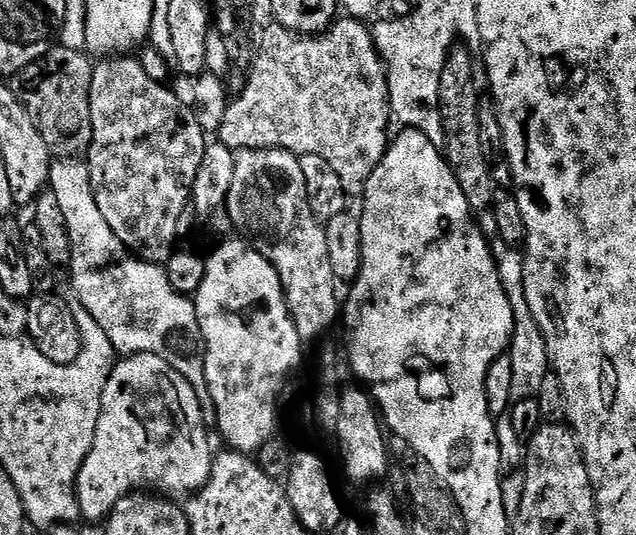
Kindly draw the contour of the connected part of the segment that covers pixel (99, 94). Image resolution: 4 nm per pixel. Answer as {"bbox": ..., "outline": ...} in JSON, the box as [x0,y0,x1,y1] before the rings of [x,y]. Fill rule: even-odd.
{"bbox":[86,56,206,264],"outline":[[[117,56],[107,60],[100,60],[93,65],[92,83],[90,84],[90,116],[92,117],[92,143],[86,155],[86,165],[90,172],[92,191],[94,192],[94,204],[98,204],[98,212],[106,219],[106,224],[118,236],[120,243],[124,245],[125,251],[131,252],[135,257],[144,259],[145,262],[157,264],[167,263],[168,257],[172,255],[178,241],[178,216],[189,209],[192,189],[198,176],[198,168],[202,168],[202,156],[206,145],[206,135],[198,120],[194,120],[191,109],[180,103],[176,94],[167,90],[168,86],[163,82],[155,82],[146,76],[146,71],[139,60],[132,56]]]}

